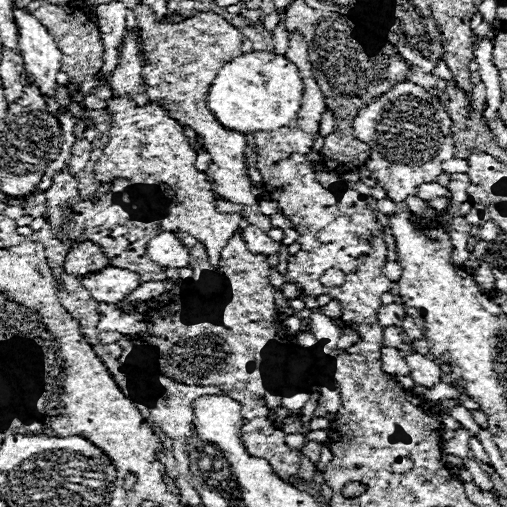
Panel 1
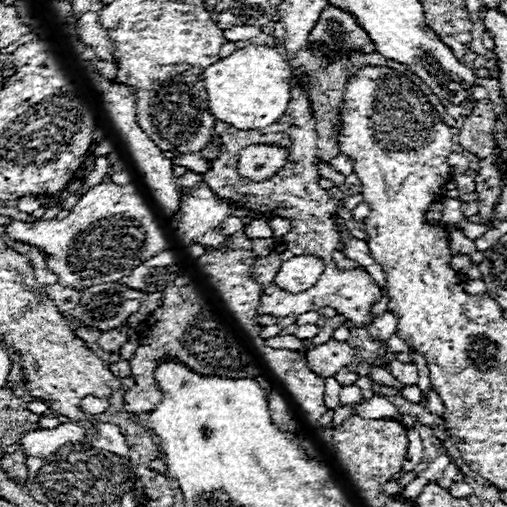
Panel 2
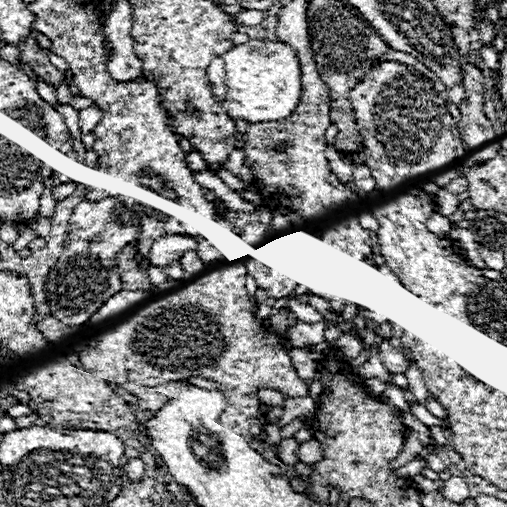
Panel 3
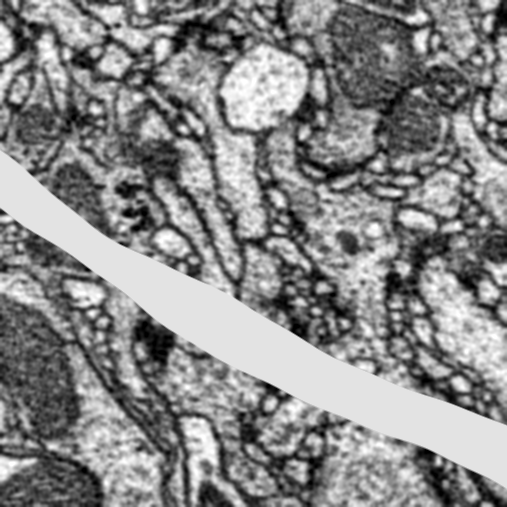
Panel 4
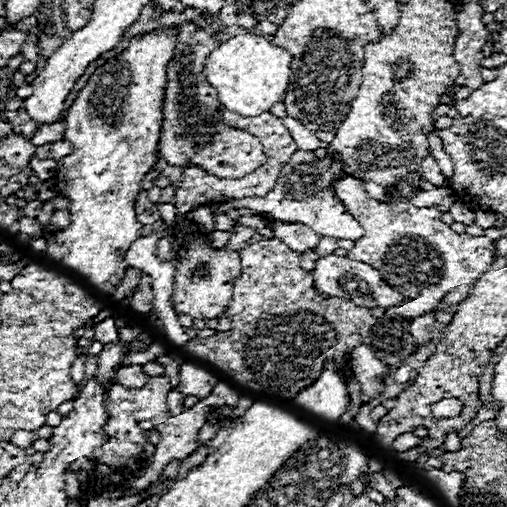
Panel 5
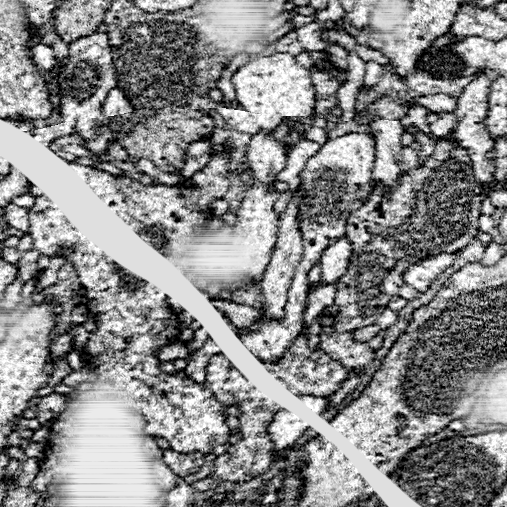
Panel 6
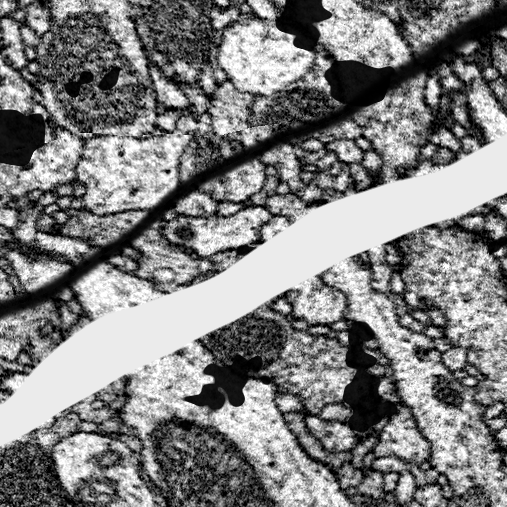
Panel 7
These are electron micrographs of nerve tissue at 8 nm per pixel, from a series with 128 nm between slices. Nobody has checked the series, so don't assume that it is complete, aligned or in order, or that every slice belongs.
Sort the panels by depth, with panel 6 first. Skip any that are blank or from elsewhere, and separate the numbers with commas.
6, 4, 1, 3, 2, 5, 7

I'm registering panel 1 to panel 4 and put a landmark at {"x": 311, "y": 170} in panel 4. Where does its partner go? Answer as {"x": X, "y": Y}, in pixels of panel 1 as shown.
{"x": 308, "y": 175}

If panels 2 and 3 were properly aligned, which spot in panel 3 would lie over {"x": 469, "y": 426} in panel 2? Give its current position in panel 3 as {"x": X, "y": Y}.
{"x": 458, "y": 417}

